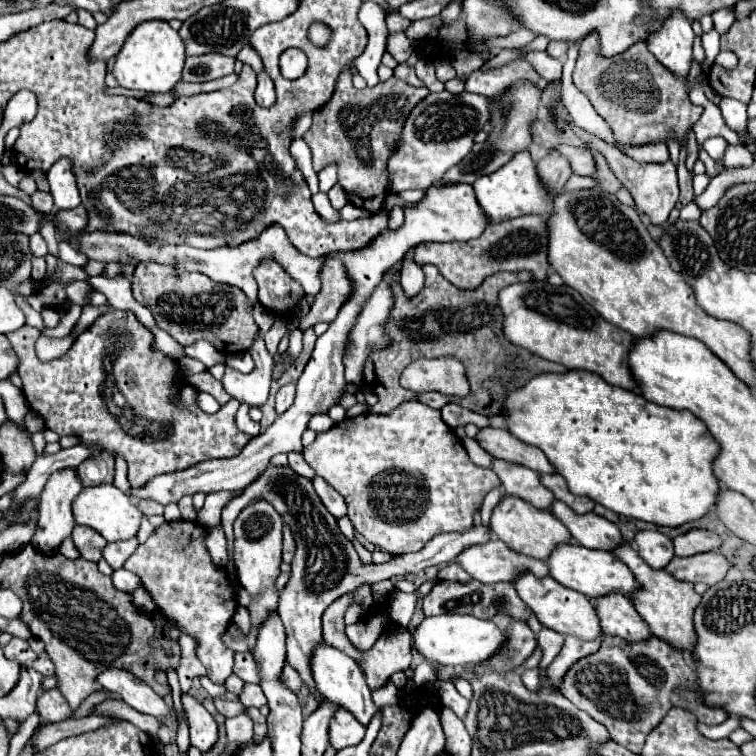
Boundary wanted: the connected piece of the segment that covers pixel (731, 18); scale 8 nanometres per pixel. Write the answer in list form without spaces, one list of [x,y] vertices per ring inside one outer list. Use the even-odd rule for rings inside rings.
[[[717,10],[717,12],[713,12],[713,24],[715,24],[715,30],[719,34],[725,34],[733,22],[735,22],[735,12],[733,10]]]

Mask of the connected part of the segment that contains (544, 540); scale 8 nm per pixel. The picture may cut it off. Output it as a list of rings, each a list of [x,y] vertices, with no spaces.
[[[505,496],[493,510],[491,516],[491,530],[493,534],[503,540],[511,550],[521,552],[525,556],[537,558],[537,560],[547,560],[555,546],[559,544],[569,544],[571,534],[569,530],[547,510],[537,510],[527,502],[521,502],[521,498],[515,496]]]

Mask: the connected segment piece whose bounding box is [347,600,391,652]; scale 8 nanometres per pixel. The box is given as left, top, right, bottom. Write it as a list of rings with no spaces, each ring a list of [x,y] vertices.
[[[375,602],[375,608],[371,608],[359,622],[347,626],[347,636],[361,652],[367,652],[375,640],[385,632],[385,628],[391,624],[391,618],[387,614],[389,602]]]

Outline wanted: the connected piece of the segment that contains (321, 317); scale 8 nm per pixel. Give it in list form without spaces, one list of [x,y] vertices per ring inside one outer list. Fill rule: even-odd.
[[[329,260],[321,270],[321,282],[323,288],[315,296],[315,304],[312,304],[308,312],[308,318],[300,318],[298,328],[305,330],[319,324],[319,322],[333,322],[337,318],[339,308],[345,304],[345,300],[353,292],[353,284],[349,280],[349,274],[343,266],[343,262]]]

